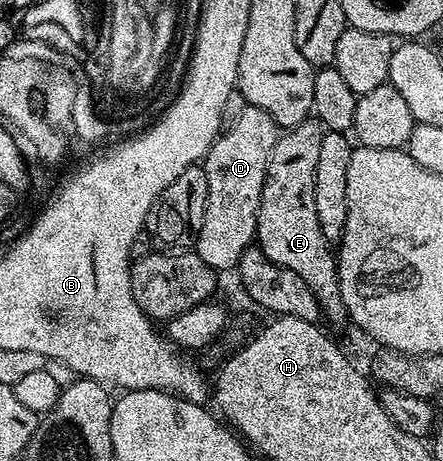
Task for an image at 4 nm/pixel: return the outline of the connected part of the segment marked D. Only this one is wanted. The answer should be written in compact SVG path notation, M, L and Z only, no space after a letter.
M245 105L243 112L239 112L239 120L230 130L224 131L213 141L213 146L203 159L203 169L207 176L207 208L203 216L203 224L197 233L195 253L201 257L203 264L218 272L232 271L237 261L243 256L245 250L254 245L257 237L257 213L259 212L259 200L263 192L263 180L267 176L267 164L271 160L271 152L275 148L279 137L279 127L263 108L255 108Z

